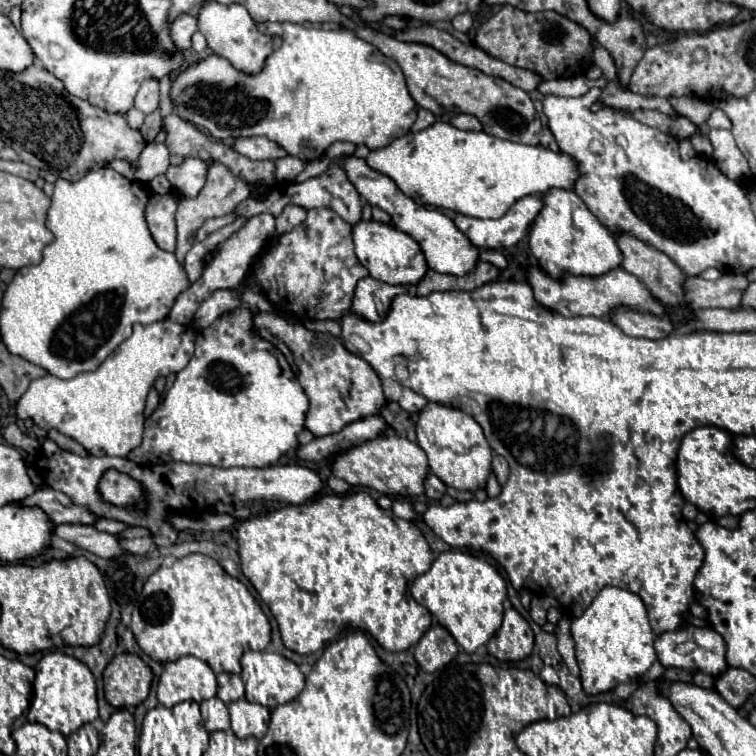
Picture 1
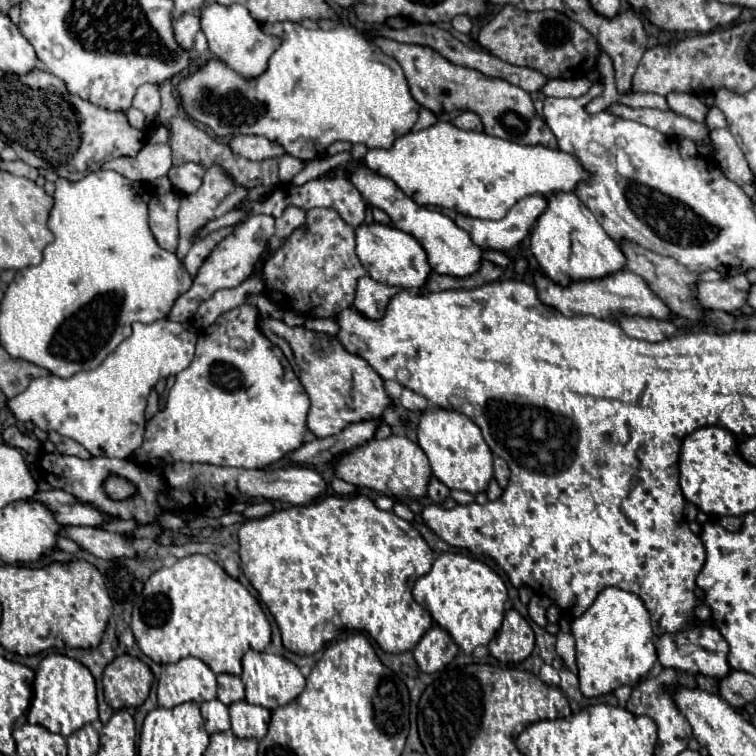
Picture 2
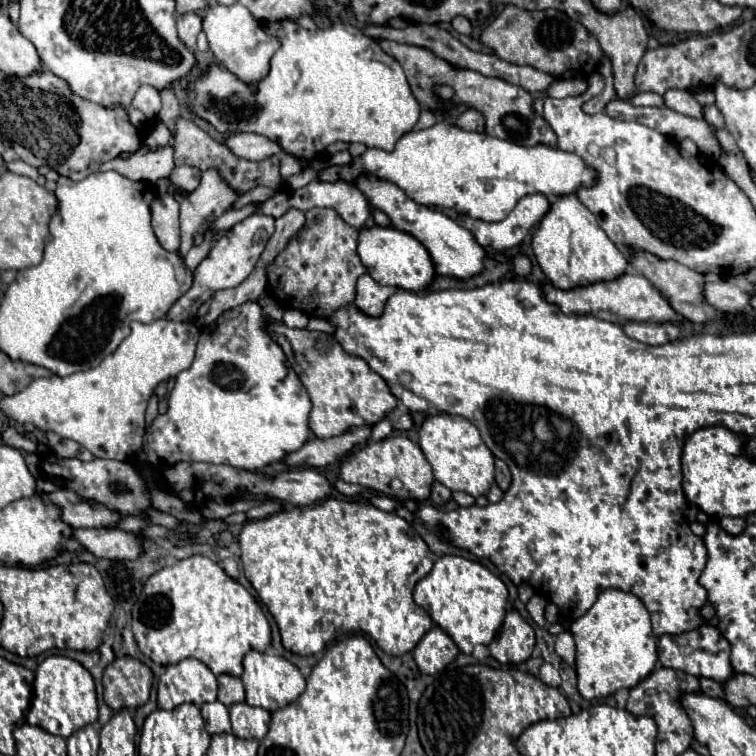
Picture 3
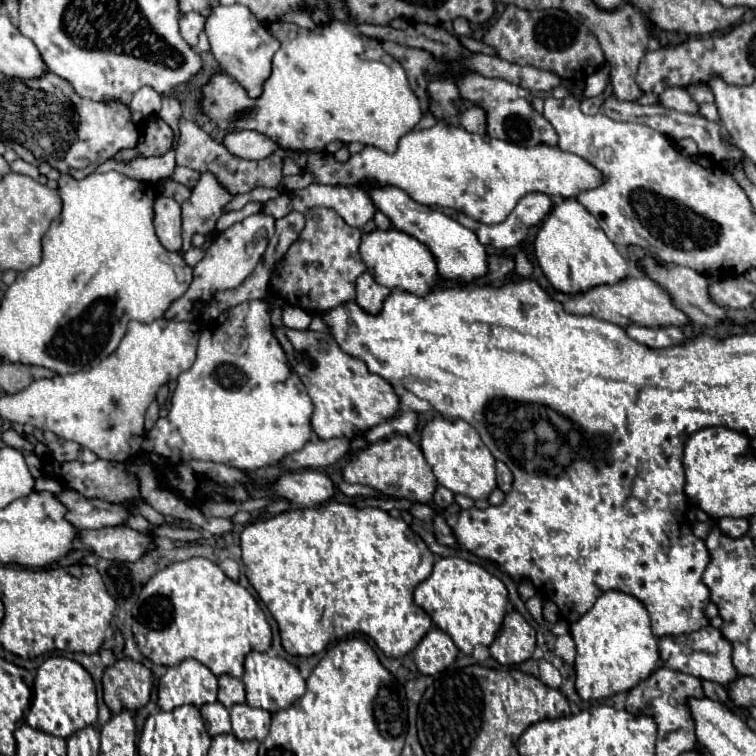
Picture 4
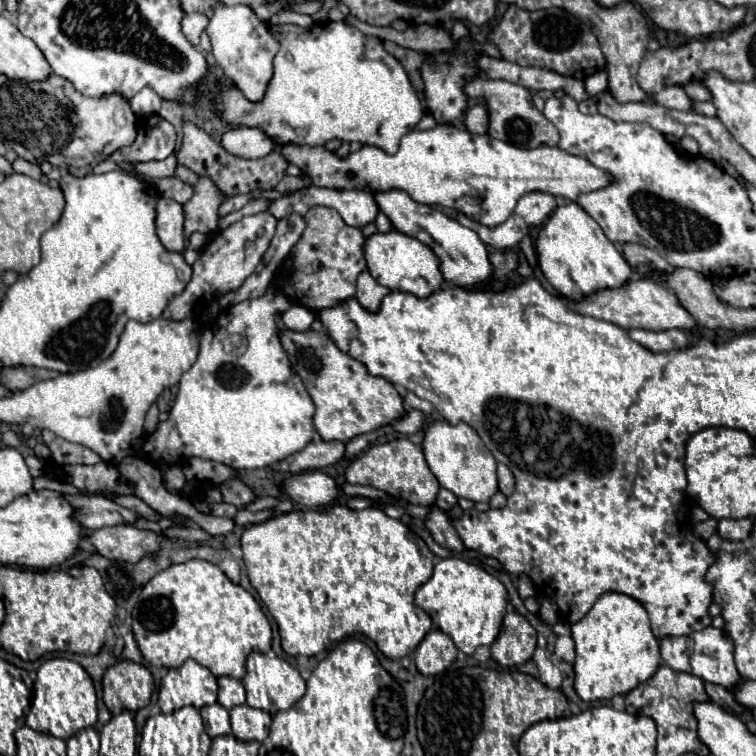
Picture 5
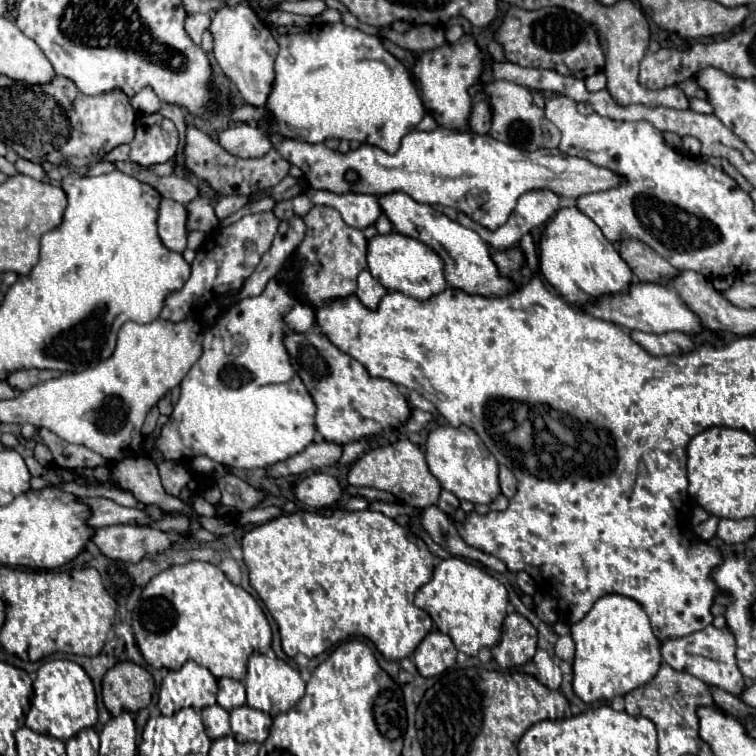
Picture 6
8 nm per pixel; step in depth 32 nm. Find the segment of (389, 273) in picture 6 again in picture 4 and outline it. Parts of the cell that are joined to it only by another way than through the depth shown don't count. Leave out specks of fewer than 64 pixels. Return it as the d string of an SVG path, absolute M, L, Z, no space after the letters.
M372 230L368 234L362 234L360 242L360 256L372 274L372 278L388 288L398 288L412 292L416 296L428 294L440 280L436 272L436 262L430 254L430 250L418 242L414 236L400 232L400 230Z

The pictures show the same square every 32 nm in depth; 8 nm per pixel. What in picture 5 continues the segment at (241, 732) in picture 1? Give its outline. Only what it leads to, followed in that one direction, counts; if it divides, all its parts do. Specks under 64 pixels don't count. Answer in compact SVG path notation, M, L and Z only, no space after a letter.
M240 704L230 710L230 722L232 722L232 732L238 740L264 742L264 738L268 736L272 716L264 710Z

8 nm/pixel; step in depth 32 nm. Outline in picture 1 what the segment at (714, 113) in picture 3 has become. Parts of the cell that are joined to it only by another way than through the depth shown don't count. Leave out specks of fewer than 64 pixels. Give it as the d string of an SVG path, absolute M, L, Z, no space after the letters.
M716 108L714 112L712 112L712 116L708 118L708 122L706 122L710 128L726 128L726 130L730 130L732 128L732 122L728 120L728 116L720 110L720 108Z

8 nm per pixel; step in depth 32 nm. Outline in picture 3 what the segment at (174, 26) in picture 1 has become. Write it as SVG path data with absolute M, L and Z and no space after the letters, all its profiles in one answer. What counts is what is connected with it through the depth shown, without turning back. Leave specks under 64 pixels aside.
M194 12L184 14L178 18L178 38L188 46L188 48L196 48L196 36L202 30L202 18Z

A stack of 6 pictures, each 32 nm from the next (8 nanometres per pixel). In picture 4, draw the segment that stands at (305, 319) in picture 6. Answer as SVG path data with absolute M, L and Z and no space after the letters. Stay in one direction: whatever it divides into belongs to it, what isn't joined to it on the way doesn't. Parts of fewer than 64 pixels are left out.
M284 308L284 326L288 328L296 328L296 330L306 330L310 324L312 316L308 316L308 312L304 312L302 308Z

